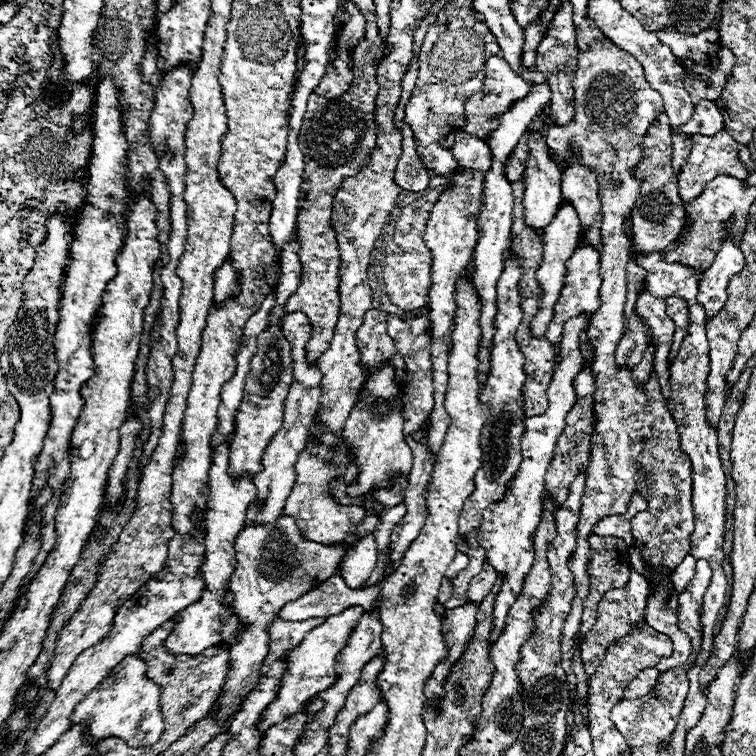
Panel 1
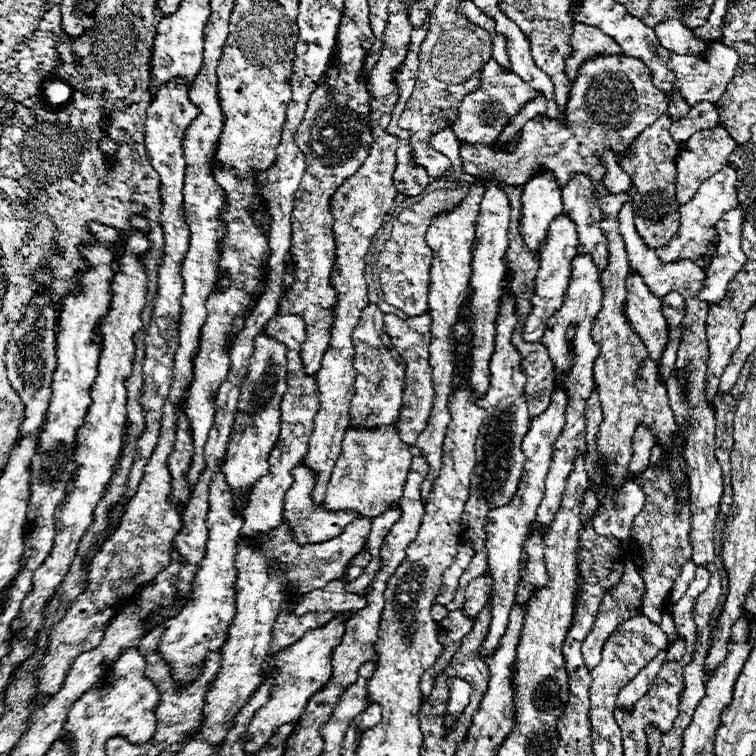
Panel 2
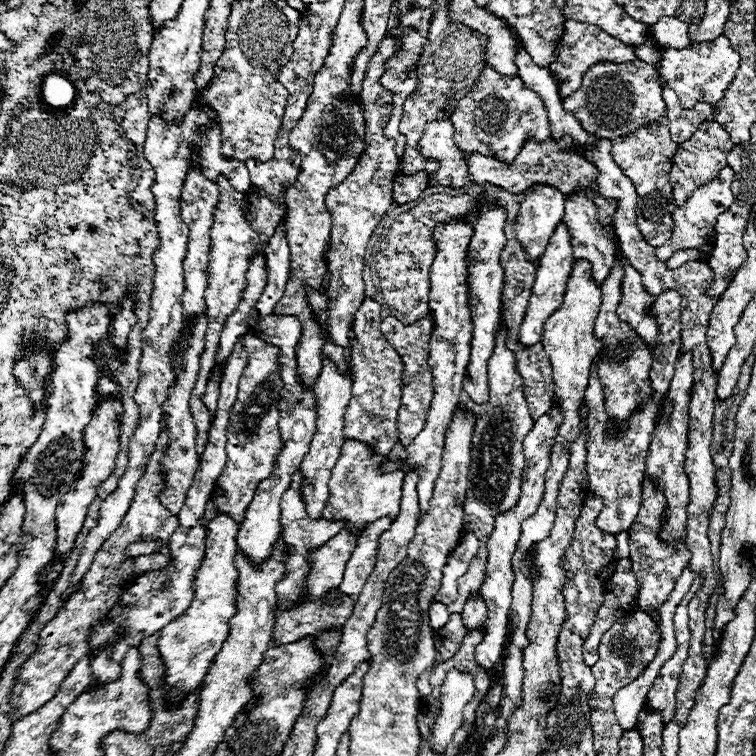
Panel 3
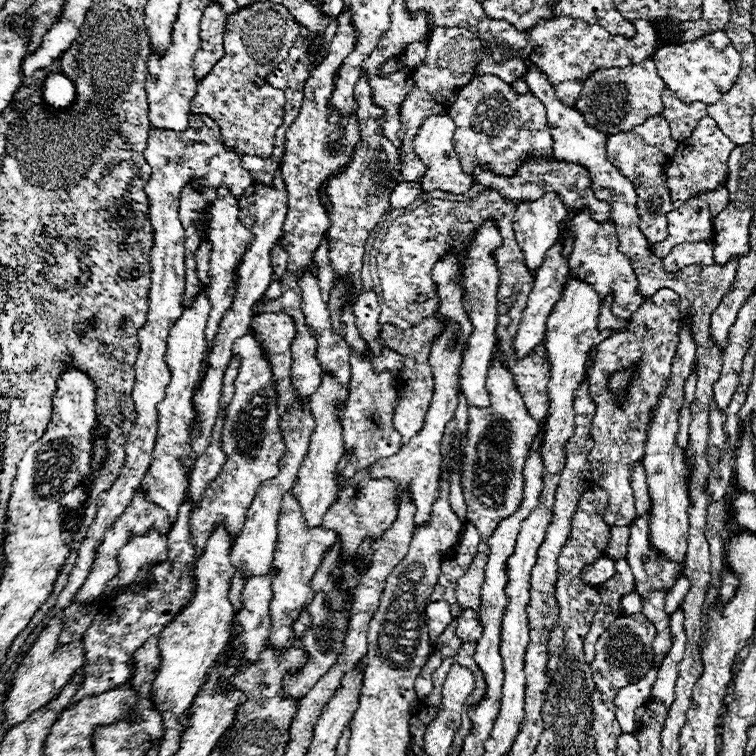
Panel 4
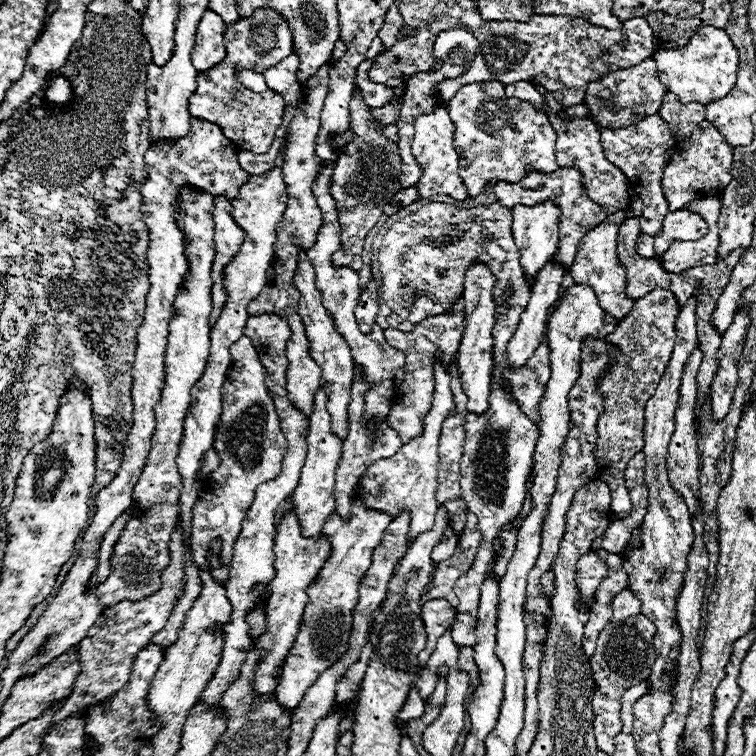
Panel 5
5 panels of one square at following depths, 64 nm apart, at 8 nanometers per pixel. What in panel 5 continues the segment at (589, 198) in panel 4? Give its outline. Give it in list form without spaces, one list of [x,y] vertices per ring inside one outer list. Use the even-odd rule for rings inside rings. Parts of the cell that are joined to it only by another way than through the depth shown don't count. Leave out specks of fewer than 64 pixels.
[[[558,168],[552,174],[538,174],[538,172],[530,172],[526,178],[522,178],[516,184],[506,184],[506,182],[498,182],[492,186],[494,194],[498,198],[498,202],[502,202],[502,206],[506,208],[514,208],[518,204],[522,206],[536,206],[542,204],[546,200],[552,200],[558,208],[560,208],[560,248],[556,254],[556,260],[568,270],[574,264],[576,252],[578,252],[578,244],[582,240],[582,236],[598,226],[604,218],[608,218],[606,210],[598,204],[594,204],[592,200],[588,200],[582,184],[580,184],[580,172],[576,168]]]

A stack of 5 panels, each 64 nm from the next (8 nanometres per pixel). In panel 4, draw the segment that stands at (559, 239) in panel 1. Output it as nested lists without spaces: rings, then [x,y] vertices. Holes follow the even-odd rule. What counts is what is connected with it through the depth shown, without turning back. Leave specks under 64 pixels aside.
[[[554,244],[554,248],[548,250],[544,262],[542,262],[542,268],[536,270],[534,274],[534,286],[532,286],[532,292],[530,292],[530,298],[528,298],[528,306],[522,314],[522,322],[520,322],[520,328],[518,328],[518,334],[514,336],[514,342],[512,342],[512,350],[516,354],[516,358],[524,358],[526,354],[530,354],[538,344],[544,342],[544,332],[546,332],[546,320],[552,312],[552,308],[556,306],[556,302],[560,300],[562,296],[562,290],[564,290],[564,284],[566,284],[566,278],[570,276],[570,266],[568,266],[568,260],[560,256],[560,250],[562,250],[562,244]]]

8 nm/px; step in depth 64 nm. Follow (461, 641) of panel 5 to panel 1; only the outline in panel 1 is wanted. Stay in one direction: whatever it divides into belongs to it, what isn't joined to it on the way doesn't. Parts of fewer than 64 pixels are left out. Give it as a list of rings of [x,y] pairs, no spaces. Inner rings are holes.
[[[486,562],[484,570],[470,582],[468,586],[468,602],[474,602],[476,606],[480,606],[480,602],[486,598],[486,594],[490,594],[492,586],[496,584],[496,572],[494,568]]]

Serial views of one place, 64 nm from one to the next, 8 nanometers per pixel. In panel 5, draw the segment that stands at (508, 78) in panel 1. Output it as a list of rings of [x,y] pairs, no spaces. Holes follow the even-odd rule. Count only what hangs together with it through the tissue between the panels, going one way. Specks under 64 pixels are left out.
[[[480,82],[462,86],[448,102],[448,112],[456,126],[454,146],[460,156],[458,174],[470,198],[482,194],[488,188],[488,182],[512,184],[522,180],[530,170],[546,174],[558,170],[554,156],[556,130],[532,104],[518,98],[506,98],[504,84]]]

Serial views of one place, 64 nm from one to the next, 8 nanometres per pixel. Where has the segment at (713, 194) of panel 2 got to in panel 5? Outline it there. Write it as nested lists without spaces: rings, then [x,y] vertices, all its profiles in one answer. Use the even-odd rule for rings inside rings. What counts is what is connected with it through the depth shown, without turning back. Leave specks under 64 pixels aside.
[[[676,210],[666,214],[662,230],[654,236],[654,249],[658,256],[662,256],[674,240],[698,240],[708,234],[708,224],[698,216],[690,214],[688,210]]]

